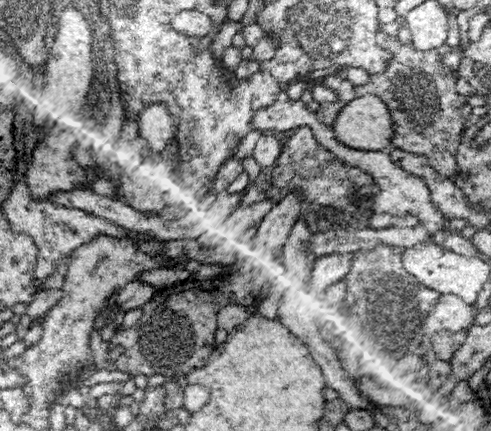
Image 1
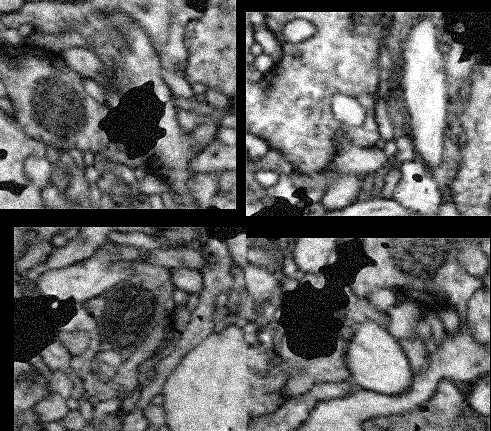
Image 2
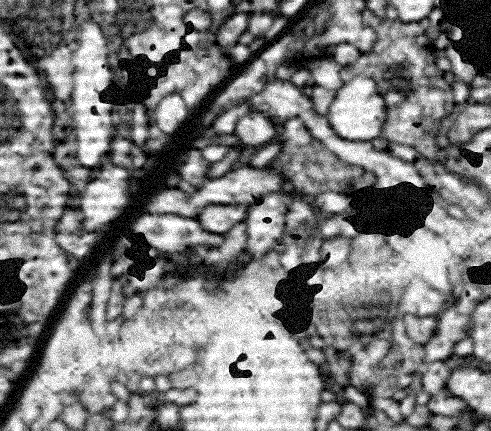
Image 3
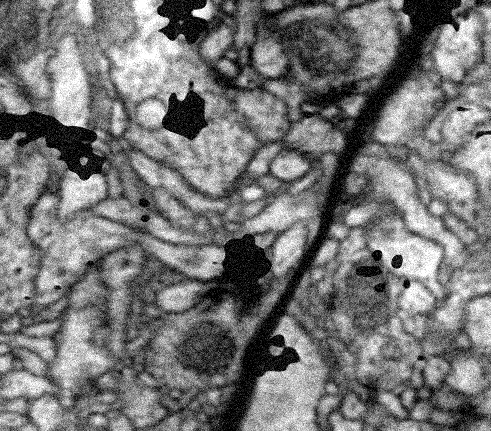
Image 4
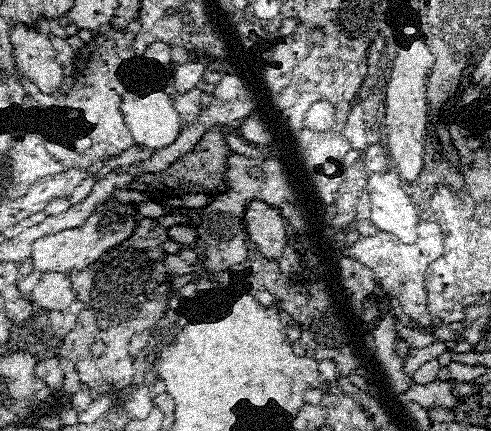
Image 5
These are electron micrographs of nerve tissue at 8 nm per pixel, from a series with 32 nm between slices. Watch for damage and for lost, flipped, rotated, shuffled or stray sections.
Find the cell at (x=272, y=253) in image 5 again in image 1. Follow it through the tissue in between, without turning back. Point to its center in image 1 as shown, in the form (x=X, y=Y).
(x=271, y=234)

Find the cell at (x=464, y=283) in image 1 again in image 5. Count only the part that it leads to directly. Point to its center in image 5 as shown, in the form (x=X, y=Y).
(x=113, y=224)

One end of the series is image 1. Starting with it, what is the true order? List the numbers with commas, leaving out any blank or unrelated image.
1, 2, 3, 4, 5

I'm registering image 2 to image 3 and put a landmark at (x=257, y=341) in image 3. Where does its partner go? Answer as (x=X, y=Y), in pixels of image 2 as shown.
(x=222, y=350)

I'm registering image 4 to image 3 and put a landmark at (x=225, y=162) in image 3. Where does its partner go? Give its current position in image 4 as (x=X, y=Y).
(x=263, y=199)

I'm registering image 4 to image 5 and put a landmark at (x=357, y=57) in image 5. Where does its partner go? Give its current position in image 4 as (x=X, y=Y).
(x=118, y=64)

